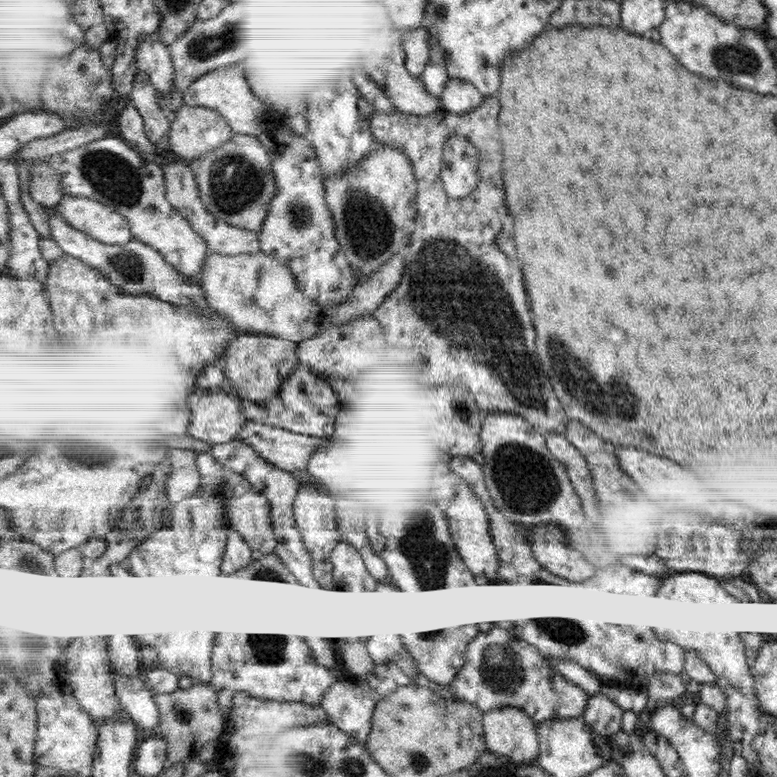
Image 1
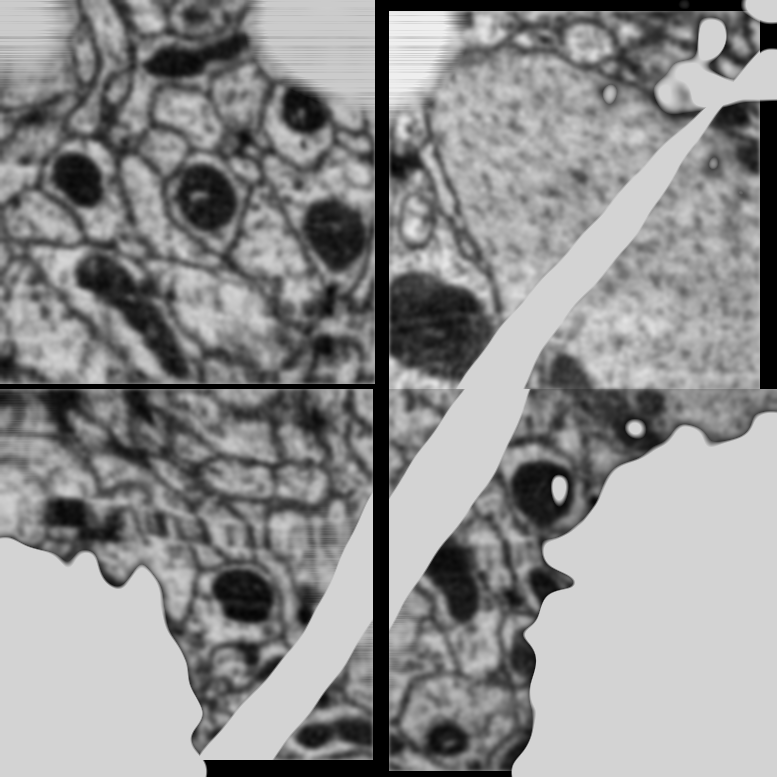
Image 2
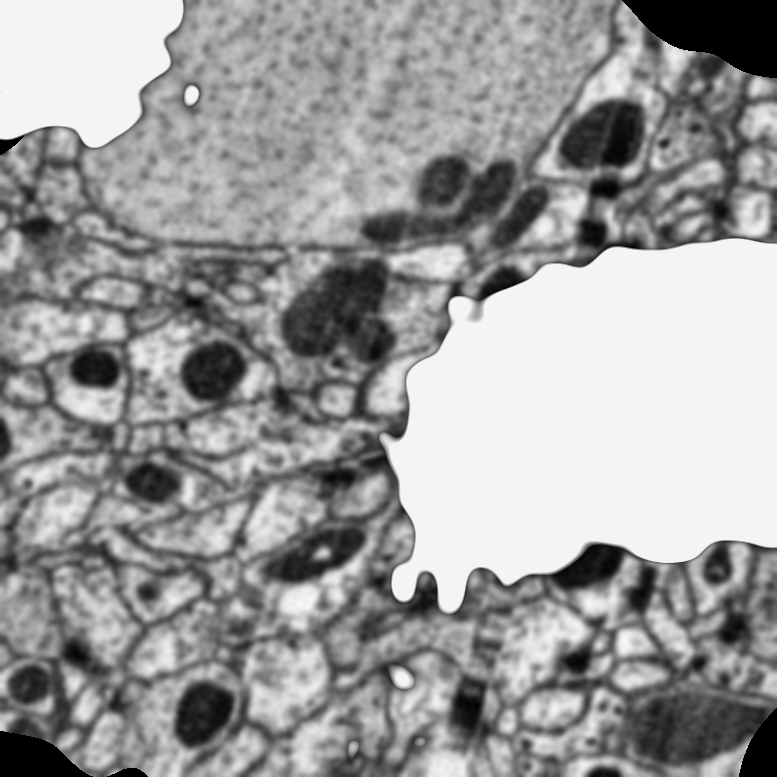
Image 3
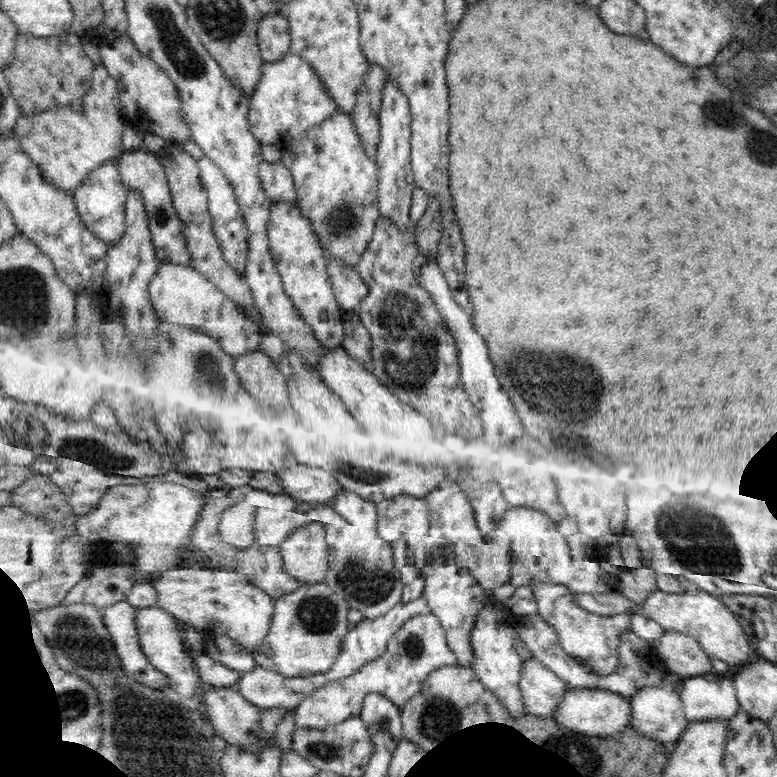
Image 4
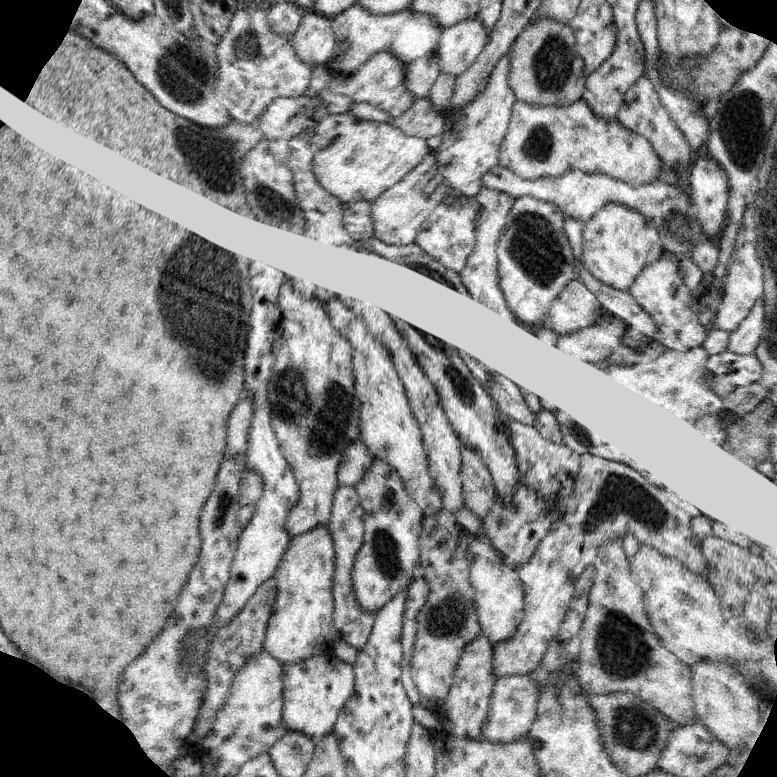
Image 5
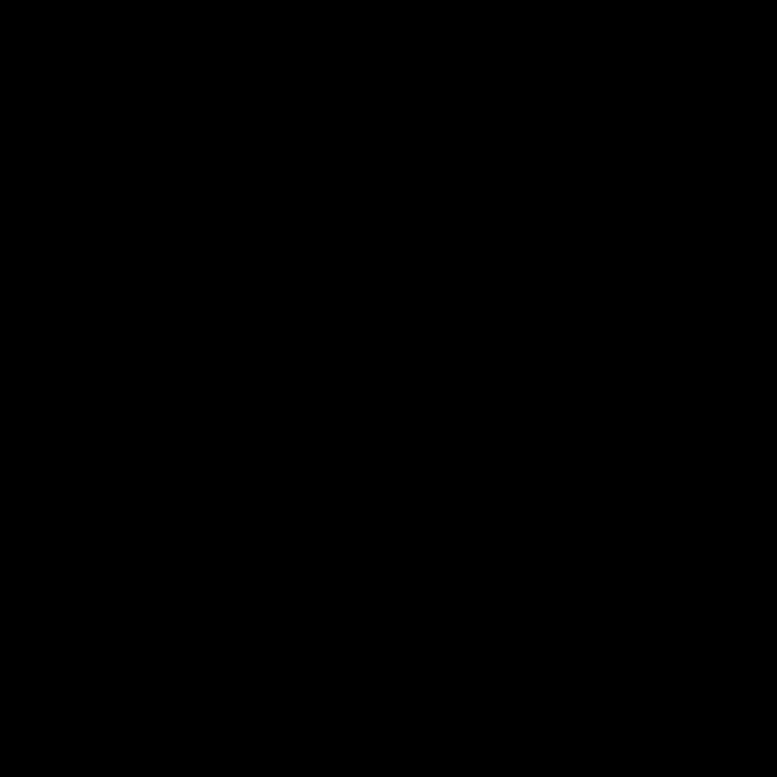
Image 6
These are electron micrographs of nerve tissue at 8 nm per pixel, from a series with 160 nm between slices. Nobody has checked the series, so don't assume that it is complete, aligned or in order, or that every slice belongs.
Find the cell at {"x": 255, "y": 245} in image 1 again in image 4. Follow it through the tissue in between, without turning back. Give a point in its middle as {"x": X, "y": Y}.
{"x": 144, "y": 171}

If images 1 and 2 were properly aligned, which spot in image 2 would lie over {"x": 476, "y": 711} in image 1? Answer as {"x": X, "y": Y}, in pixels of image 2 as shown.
{"x": 504, "y": 695}

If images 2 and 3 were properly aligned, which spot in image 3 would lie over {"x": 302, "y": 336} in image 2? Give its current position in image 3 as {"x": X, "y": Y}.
{"x": 306, "y": 437}

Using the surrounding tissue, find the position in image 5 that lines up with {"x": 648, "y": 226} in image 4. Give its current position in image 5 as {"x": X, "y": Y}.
{"x": 57, "y": 400}

